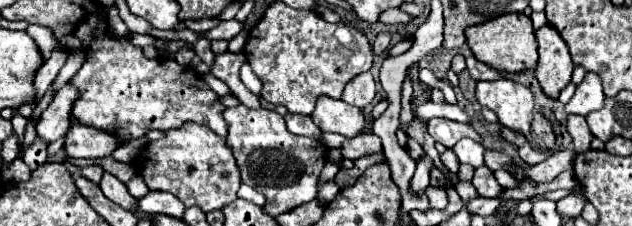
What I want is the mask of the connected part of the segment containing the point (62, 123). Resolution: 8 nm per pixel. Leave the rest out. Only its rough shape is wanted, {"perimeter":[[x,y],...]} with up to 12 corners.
{"perimeter":[[66,82],[44,110],[36,132],[48,142],[70,128],[78,88]]}

